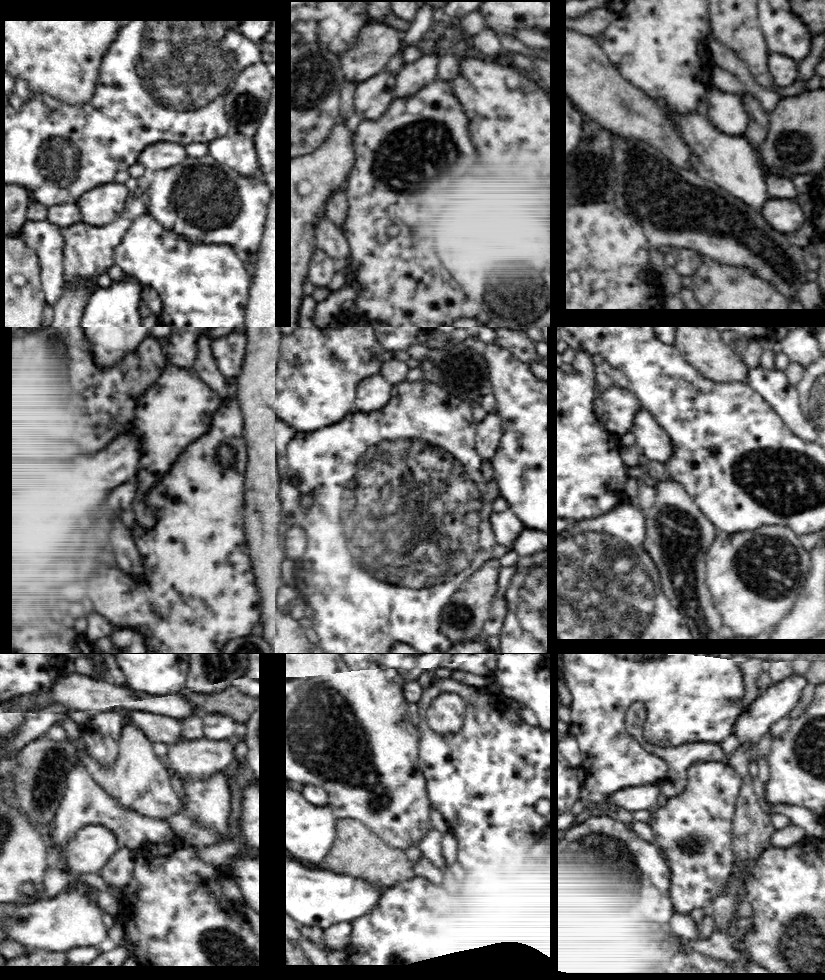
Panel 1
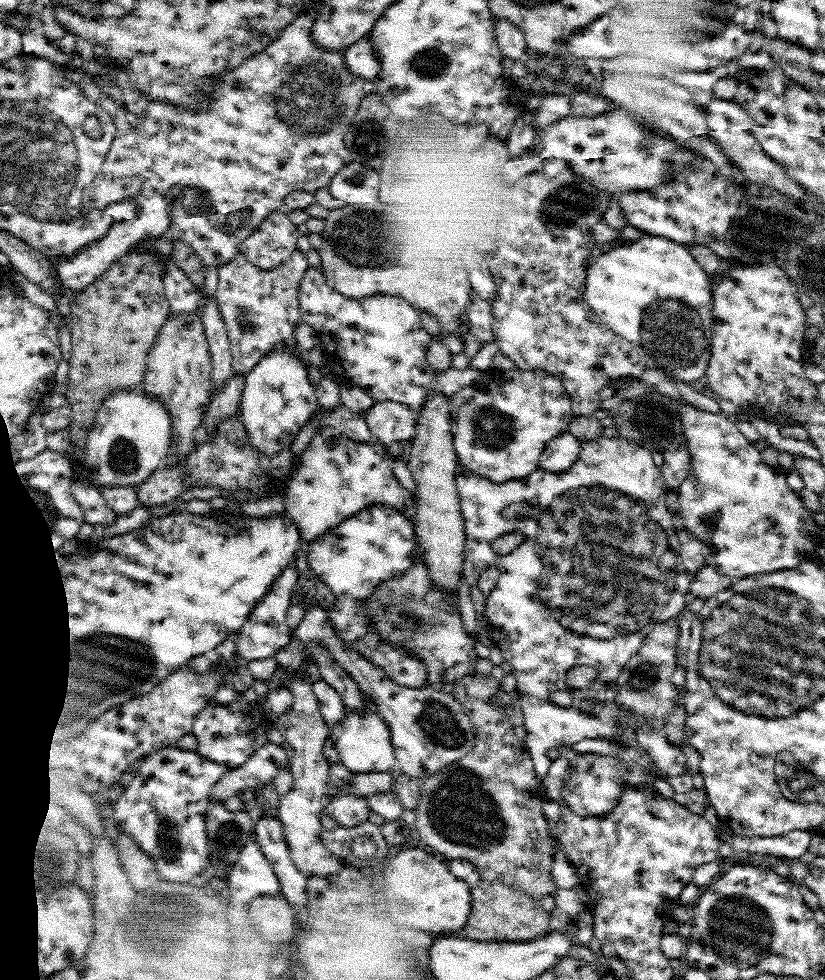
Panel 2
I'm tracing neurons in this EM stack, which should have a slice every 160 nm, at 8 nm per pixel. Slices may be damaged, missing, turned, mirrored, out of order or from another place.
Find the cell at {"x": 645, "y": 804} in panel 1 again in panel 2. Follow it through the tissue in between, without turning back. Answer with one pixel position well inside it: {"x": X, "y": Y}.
{"x": 795, "y": 844}

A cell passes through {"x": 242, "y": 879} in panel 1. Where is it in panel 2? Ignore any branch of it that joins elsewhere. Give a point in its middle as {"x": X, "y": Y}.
{"x": 469, "y": 970}

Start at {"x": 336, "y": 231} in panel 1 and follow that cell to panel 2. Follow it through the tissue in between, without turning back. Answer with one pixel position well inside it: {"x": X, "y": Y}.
{"x": 476, "y": 264}

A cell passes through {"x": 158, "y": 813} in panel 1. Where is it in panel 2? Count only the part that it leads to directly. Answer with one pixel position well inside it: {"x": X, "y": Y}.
{"x": 304, "y": 727}

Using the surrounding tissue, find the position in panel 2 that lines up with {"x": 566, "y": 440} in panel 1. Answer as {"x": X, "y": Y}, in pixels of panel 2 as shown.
{"x": 743, "y": 504}

